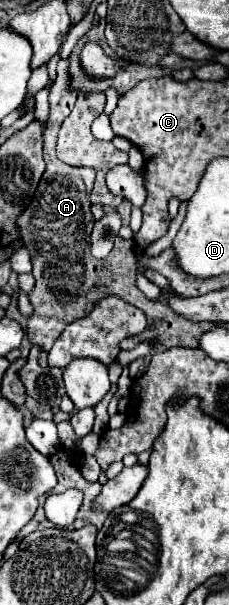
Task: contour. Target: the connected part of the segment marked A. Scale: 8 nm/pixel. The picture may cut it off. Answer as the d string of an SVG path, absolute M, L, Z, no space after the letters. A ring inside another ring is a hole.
M61 59L57 63L57 79L49 93L51 113L47 123L43 125L43 159L47 169L41 177L41 183L33 195L29 207L17 217L17 231L31 253L33 261L33 277L35 289L29 293L33 315L27 319L27 335L31 343L43 345L45 351L53 345L53 341L61 335L61 331L73 321L87 317L95 303L107 295L119 295L125 301L133 301L147 315L147 331L155 331L155 335L145 335L145 339L155 339L155 351L165 351L173 345L181 347L199 347L197 339L213 323L195 323L185 317L175 315L167 305L159 301L147 299L135 285L135 243L131 239L117 237L115 247L107 259L95 259L89 253L89 227L87 217L91 211L91 189L95 183L95 171L87 167L71 167L61 163L55 157L57 133L63 119L71 113L77 101L75 89L71 87L69 75L69 59ZM35 247L53 247L51 251L41 251Z

